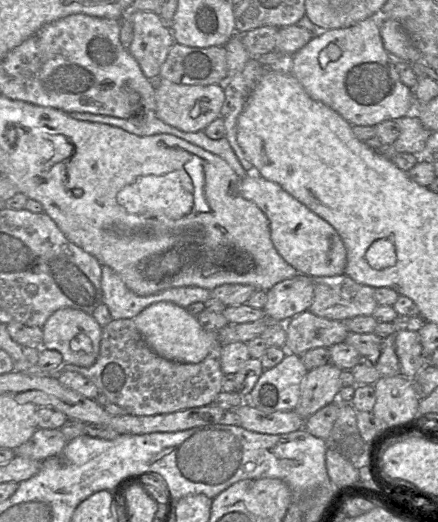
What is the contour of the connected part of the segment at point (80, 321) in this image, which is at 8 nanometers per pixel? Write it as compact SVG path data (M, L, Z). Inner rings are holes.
M60 308L42 327L44 334L42 347L59 351L63 361L68 364L89 367L94 364L99 355L102 328L92 314L74 308Z

